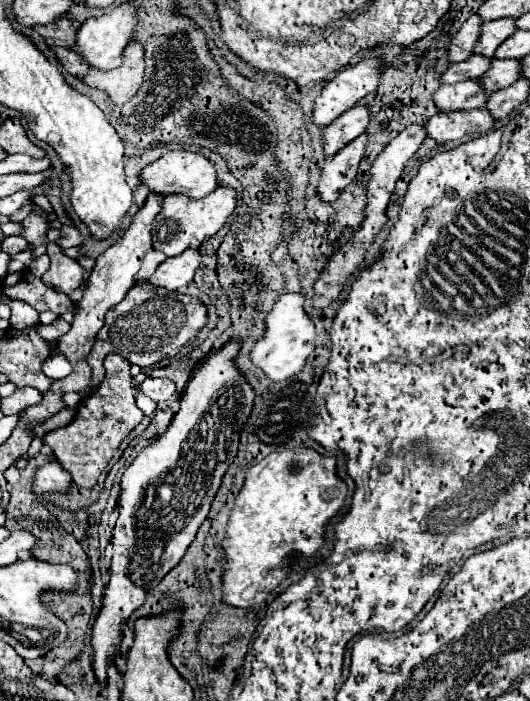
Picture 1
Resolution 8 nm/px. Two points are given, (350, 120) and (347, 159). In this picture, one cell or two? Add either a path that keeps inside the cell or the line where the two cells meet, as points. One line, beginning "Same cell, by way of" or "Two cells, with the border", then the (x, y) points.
Two cells, with the border (324, 159), (332, 157), (337, 151), (340, 151), (340, 148), (345, 147), (347, 143), (350, 143), (365, 132)

